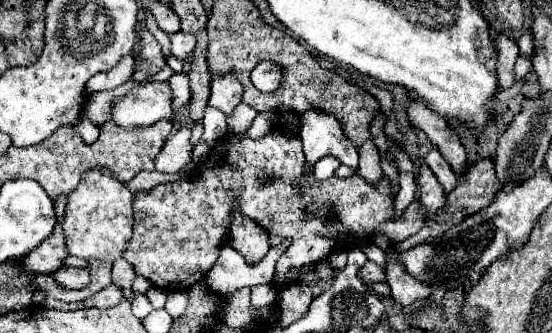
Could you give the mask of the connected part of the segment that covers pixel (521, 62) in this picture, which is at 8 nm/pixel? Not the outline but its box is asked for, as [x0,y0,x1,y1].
[515,53,535,81]

